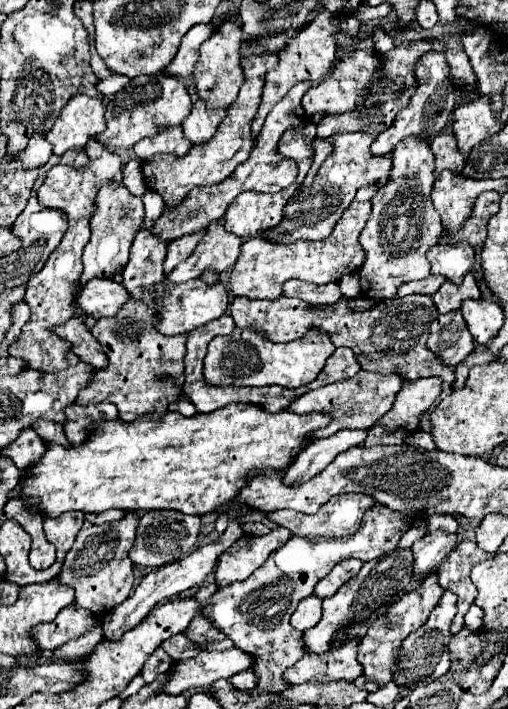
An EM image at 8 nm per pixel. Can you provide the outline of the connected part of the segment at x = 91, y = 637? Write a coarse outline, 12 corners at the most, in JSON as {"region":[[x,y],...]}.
{"region":[[102,620],[94,630],[54,650],[58,658],[76,660],[102,640]]}

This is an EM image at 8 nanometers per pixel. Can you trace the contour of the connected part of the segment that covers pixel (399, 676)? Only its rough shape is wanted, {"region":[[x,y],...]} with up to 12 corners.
{"region":[[456,594],[402,640],[394,682],[406,692],[450,668]]}

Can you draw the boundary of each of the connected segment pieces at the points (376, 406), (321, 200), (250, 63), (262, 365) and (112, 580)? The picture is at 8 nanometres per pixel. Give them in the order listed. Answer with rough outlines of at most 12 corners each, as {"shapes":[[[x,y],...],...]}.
{"shapes":[[[400,374],[354,378],[296,398],[294,414],[330,414],[310,440],[370,428],[392,408]],[[370,134],[330,138],[298,188],[272,242],[324,240],[362,186],[390,178]],[[276,54],[242,58],[244,84],[210,142],[142,162],[150,190],[178,206],[216,184],[254,146],[266,70]],[[254,330],[216,336],[204,358],[212,386],[298,388],[334,344],[322,330],[274,344]],[[136,512],[80,530],[58,574],[106,616],[134,588]]]}

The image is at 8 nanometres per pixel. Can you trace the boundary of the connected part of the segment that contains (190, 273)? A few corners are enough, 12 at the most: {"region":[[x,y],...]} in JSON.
{"region":[[212,222],[194,254],[166,274],[166,286],[206,270],[230,270],[242,238]]}

